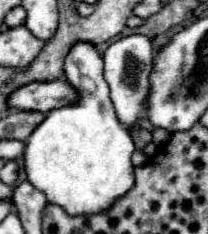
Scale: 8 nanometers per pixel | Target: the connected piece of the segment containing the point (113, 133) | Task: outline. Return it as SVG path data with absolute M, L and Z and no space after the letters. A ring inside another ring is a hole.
M76 42L70 52L66 54L64 72L68 82L80 92L80 100L72 106L64 106L58 110L50 110L46 120L30 134L24 150L24 166L28 180L46 194L50 204L64 208L70 216L78 214L98 214L108 210L114 200L126 194L134 186L134 166L130 162L134 152L134 142L126 128L118 122L114 114L114 106L110 100L108 84L102 74L102 58L96 52L96 46L90 42Z

